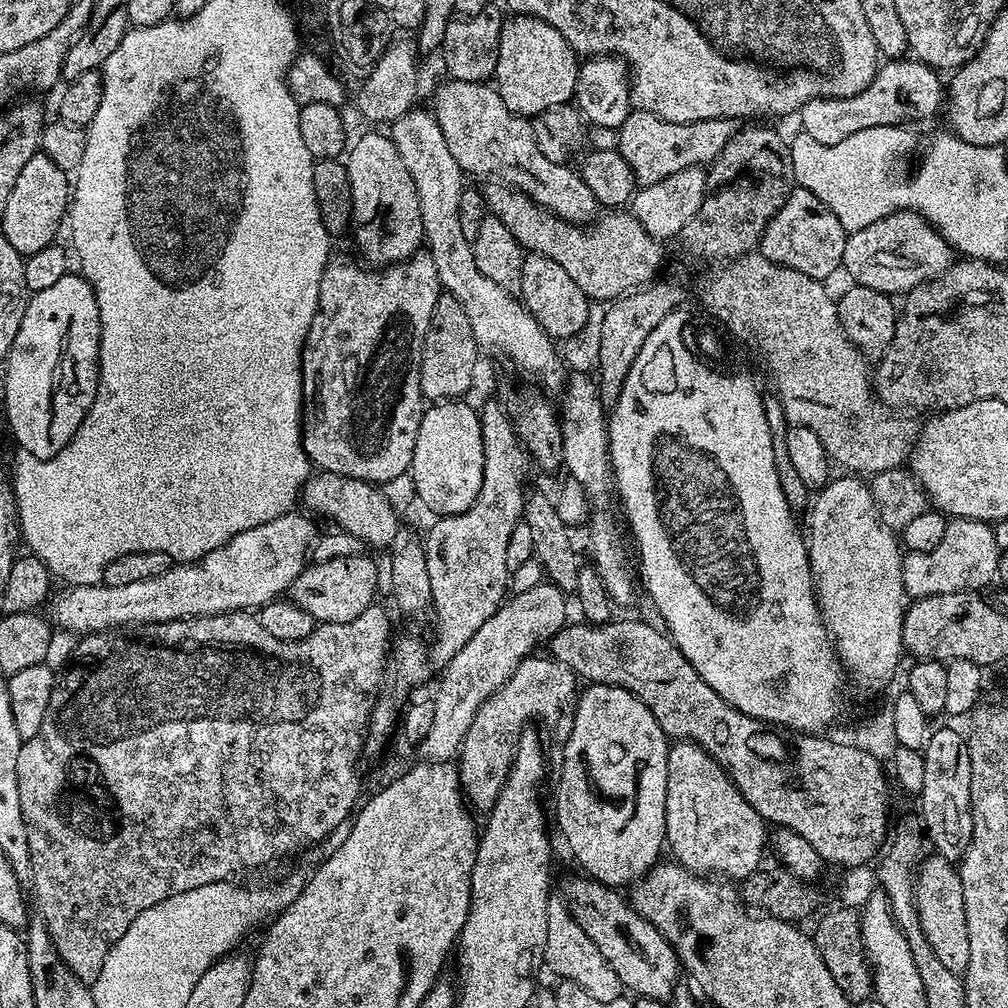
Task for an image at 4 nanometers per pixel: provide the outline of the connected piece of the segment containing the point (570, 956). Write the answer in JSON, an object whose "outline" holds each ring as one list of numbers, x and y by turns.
{"outline":[[552,898,548,901,548,913,546,914,546,946,544,947,544,964,560,980,574,982,590,998,598,998,598,1002,614,1002,625,991,624,984,614,974,610,962,602,958,598,946,590,942,586,930,578,926,578,922,572,916,567,903,560,898]]}

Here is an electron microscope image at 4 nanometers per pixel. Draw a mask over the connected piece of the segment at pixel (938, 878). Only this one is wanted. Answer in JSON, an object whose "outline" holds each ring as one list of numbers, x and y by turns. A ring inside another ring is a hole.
{"outline":[[939,854,927,855,916,875,916,909,927,941,941,963,954,973,963,975,970,960,970,940,967,933,965,898,957,867]]}

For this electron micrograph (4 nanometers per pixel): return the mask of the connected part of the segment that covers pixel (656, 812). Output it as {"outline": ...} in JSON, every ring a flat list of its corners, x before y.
{"outline":[[588,684,580,700,575,701,576,713,567,729,568,741,564,744,564,761,560,764,560,781,556,784,556,824,572,851,572,856,581,864,583,871,593,880,609,886,631,886,642,879,661,859,660,851,666,848,666,782,668,781,669,737,665,736,662,726,650,714,650,710,627,688,615,688,613,684]]}

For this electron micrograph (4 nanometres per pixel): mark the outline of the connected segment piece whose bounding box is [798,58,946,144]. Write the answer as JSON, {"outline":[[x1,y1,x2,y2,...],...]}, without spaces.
{"outline":[[892,58,881,63,876,77,862,90,846,98,822,98,806,102,799,109,799,131,814,138,814,142,837,144,858,130,870,130,870,126,907,125,907,120,928,120,936,111,941,111,946,100,946,88,938,77,937,69,921,64,915,58]]}

